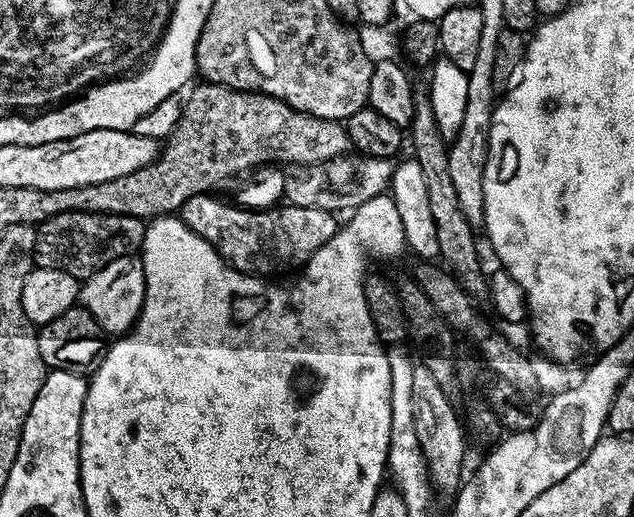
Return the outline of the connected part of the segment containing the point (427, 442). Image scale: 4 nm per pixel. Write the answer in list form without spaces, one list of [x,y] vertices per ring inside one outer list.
[[[416,363],[413,364],[412,370],[414,371],[414,380],[412,380],[410,399],[414,402],[414,433],[418,435],[424,462],[428,464],[428,480],[439,492],[441,489],[442,492],[452,495],[459,490],[462,484],[460,472],[464,469],[464,429],[466,433],[466,425],[461,414],[460,417],[456,414],[457,406],[450,399],[446,399],[445,386],[440,385],[434,379],[429,368],[423,363]]]

